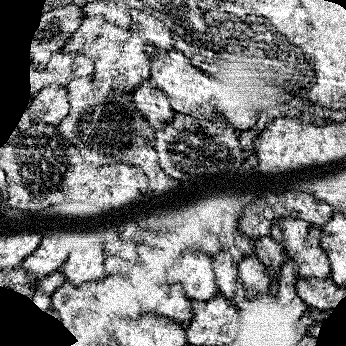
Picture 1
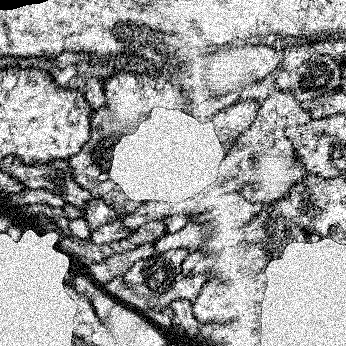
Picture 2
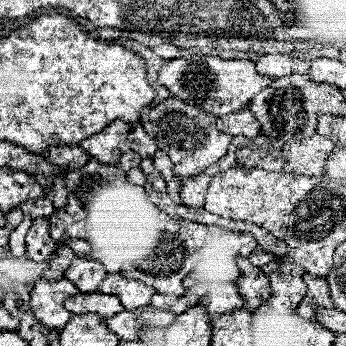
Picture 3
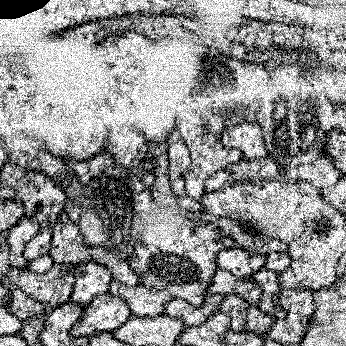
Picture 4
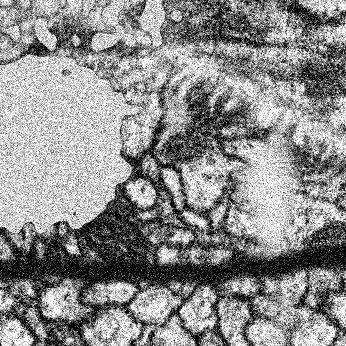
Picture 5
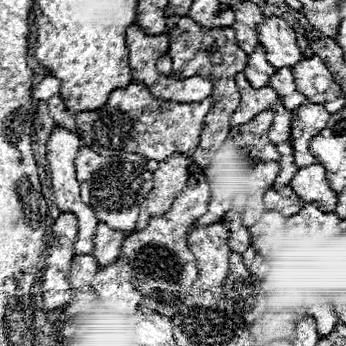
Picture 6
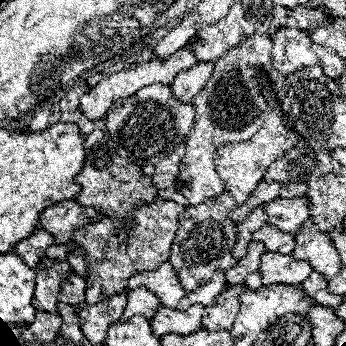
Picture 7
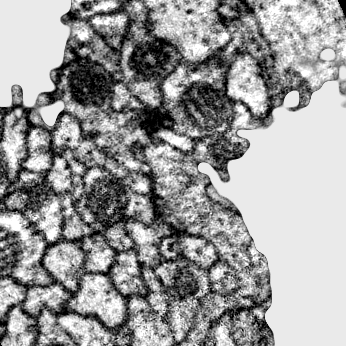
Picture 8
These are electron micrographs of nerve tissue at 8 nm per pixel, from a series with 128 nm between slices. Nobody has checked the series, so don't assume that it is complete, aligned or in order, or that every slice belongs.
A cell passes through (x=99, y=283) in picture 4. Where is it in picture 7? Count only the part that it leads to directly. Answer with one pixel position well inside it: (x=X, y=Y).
(x=140, y=301)

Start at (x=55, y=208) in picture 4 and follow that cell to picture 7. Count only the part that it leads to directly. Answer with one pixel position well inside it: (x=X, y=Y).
(x=50, y=275)

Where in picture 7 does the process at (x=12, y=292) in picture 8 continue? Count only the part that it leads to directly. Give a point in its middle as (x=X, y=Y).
(x=327, y=326)

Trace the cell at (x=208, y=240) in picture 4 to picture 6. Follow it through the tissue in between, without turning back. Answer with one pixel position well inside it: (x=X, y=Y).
(x=246, y=145)

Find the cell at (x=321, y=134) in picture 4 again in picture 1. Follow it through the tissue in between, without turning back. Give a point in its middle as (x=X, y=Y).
(x=122, y=60)

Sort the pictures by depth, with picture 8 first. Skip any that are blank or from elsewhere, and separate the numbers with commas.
8, 2, 6, 7, 1, 3, 5, 4

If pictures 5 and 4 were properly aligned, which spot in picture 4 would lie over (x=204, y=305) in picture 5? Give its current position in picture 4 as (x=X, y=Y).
(x=210, y=333)

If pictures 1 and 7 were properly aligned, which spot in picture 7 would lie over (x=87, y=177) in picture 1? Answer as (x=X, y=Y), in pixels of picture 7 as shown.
(x=264, y=138)

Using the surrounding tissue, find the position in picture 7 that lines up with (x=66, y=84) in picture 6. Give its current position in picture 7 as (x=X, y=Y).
(x=41, y=143)

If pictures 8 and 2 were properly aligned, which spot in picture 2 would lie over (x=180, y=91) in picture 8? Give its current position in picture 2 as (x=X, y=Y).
(x=94, y=165)

